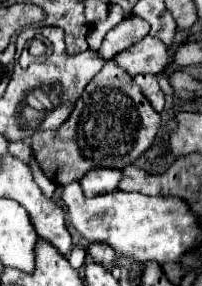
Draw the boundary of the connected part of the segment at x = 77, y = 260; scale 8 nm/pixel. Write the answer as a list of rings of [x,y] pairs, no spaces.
[[[77,244],[77,246],[71,250],[71,254],[69,254],[69,262],[71,262],[71,266],[73,266],[75,270],[79,270],[79,268],[83,266],[83,258],[85,258],[85,246],[83,246],[83,244]]]

